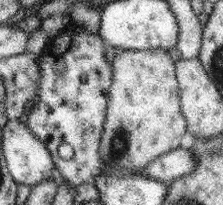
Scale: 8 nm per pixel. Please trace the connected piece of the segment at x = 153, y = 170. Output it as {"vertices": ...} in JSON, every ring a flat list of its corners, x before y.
{"vertices":[[178,147,150,162,138,174,170,185,176,178,190,174,194,168,196,168,196,155,192,153,192,149]]}

